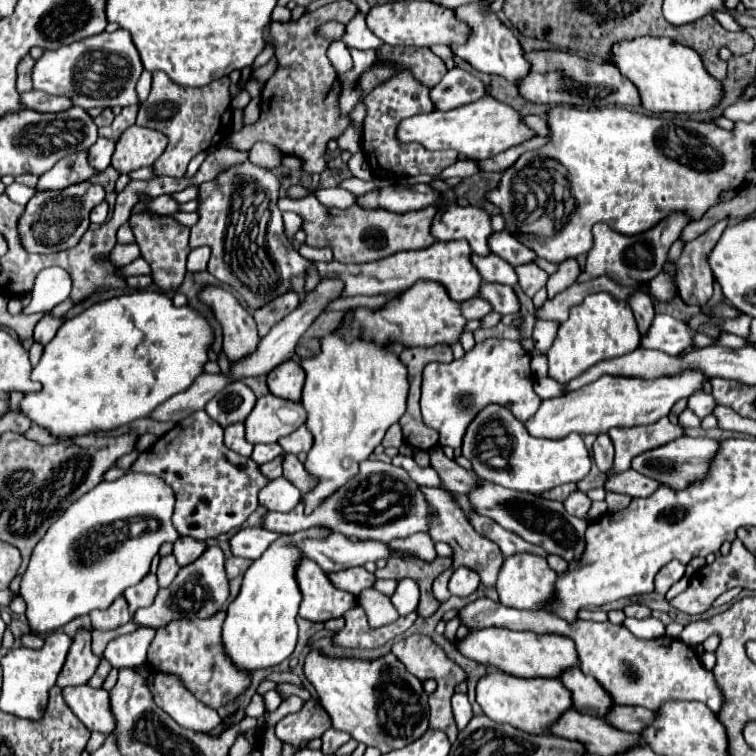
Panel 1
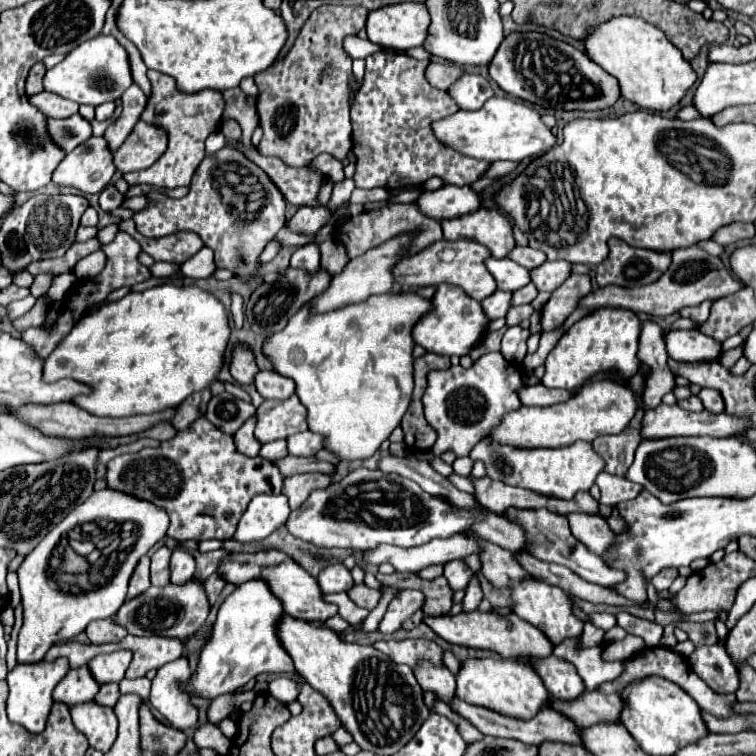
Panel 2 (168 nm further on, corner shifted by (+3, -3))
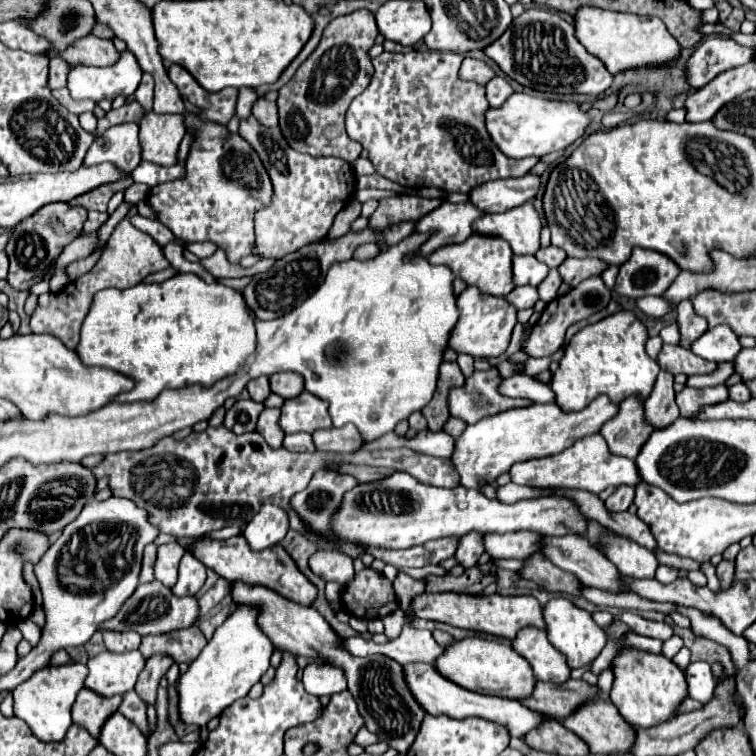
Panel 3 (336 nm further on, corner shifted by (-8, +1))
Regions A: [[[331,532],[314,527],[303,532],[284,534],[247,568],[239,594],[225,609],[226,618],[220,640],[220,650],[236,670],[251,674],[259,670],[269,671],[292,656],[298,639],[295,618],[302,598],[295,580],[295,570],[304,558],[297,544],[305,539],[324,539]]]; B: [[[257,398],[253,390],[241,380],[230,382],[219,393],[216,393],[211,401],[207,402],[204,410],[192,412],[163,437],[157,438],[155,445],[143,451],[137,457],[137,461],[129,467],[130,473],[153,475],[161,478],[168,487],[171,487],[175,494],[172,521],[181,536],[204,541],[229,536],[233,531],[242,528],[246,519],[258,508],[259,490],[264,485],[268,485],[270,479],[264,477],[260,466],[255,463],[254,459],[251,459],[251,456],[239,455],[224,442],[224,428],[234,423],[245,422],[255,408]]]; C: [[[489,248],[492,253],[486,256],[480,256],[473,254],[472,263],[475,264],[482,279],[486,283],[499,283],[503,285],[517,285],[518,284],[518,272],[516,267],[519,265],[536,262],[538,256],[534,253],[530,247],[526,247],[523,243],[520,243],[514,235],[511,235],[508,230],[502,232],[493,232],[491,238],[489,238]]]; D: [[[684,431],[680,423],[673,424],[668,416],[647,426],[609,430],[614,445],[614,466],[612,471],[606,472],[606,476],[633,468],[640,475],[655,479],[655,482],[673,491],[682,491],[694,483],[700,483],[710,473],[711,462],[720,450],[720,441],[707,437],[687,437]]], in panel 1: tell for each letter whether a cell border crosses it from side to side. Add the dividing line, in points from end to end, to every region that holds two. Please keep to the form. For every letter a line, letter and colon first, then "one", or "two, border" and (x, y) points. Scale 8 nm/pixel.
A: one
B: two, border (203, 410), (213, 419), (223, 428)
C: two, border (492, 253), (504, 258), (515, 267)
D: two, border (684, 436), (637, 454), (631, 460), (631, 467)

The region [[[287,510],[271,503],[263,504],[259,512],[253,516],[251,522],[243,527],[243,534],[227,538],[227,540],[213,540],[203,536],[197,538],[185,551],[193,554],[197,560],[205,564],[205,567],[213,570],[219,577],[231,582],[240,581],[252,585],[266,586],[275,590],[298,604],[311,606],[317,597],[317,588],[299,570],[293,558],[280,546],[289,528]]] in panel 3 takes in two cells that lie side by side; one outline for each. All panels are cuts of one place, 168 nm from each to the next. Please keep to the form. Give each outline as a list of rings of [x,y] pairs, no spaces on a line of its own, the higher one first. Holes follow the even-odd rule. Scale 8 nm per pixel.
[[[271,503],[263,504],[259,512],[253,516],[251,522],[243,527],[243,537],[255,551],[280,544],[289,528],[287,510]]]
[[[239,534],[227,540],[213,540],[213,538],[203,536],[188,546],[185,545],[184,548],[186,552],[193,554],[197,560],[205,564],[206,568],[213,570],[219,577],[225,578],[230,583],[240,581],[266,586],[284,598],[303,604],[303,606],[311,606],[317,597],[317,588],[302,574],[293,558],[280,544],[263,551],[255,551],[248,545],[247,539]]]

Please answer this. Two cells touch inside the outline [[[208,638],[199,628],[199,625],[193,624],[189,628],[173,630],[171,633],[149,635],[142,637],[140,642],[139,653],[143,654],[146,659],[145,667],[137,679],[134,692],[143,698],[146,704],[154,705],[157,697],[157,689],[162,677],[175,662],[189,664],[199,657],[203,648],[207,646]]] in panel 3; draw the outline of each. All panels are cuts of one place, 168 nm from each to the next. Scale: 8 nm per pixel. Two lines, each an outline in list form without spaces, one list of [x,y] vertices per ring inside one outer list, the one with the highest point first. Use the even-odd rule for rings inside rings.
[[[193,624],[171,633],[144,636],[138,650],[145,659],[166,655],[172,661],[189,664],[199,657],[207,644],[205,633],[199,625]]]
[[[156,655],[146,659],[145,667],[143,667],[134,689],[134,692],[143,698],[146,704],[155,704],[159,682],[173,664],[174,661],[166,655]]]

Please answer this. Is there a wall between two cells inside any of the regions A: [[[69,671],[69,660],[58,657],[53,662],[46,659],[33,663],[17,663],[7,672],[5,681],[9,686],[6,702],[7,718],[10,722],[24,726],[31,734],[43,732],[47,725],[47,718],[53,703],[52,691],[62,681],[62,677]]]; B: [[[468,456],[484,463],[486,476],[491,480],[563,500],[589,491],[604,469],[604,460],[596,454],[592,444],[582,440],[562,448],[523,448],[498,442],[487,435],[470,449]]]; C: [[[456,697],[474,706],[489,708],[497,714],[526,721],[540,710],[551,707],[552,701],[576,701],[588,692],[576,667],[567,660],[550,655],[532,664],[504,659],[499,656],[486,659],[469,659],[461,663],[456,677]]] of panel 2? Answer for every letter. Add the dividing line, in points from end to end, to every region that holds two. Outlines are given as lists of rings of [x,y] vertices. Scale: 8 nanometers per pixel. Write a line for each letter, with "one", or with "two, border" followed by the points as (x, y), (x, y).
A: one
B: one
C: two, border (532, 664), (544, 687), (555, 698)

